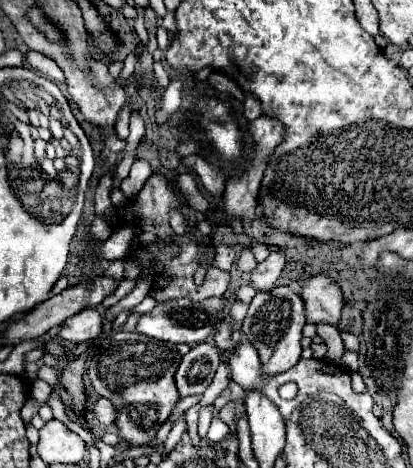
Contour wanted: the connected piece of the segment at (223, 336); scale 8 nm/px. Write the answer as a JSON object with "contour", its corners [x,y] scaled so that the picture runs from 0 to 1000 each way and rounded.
{"contour":[[[542,690],[528,703],[533,707],[523,707],[523,716],[518,716],[523,741],[538,746],[538,750],[562,750],[567,746],[567,729],[557,724],[557,712],[552,712],[552,703],[562,703],[562,690]]]}

